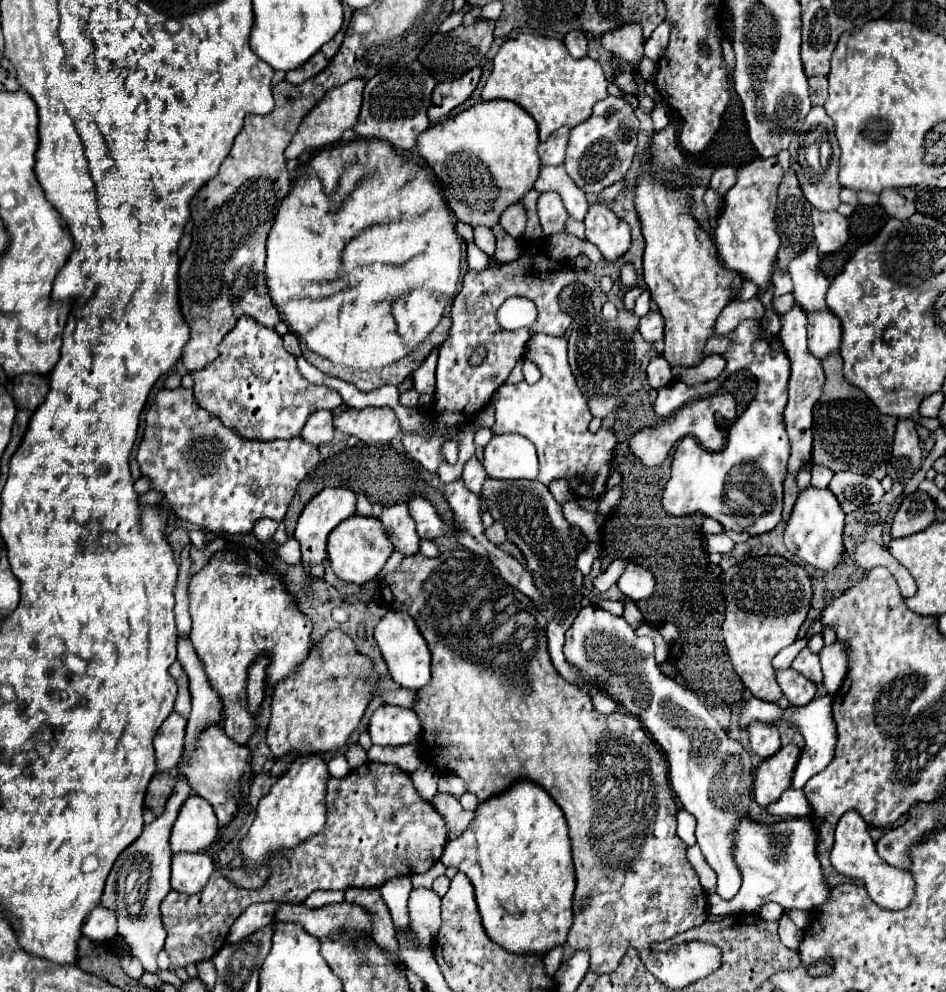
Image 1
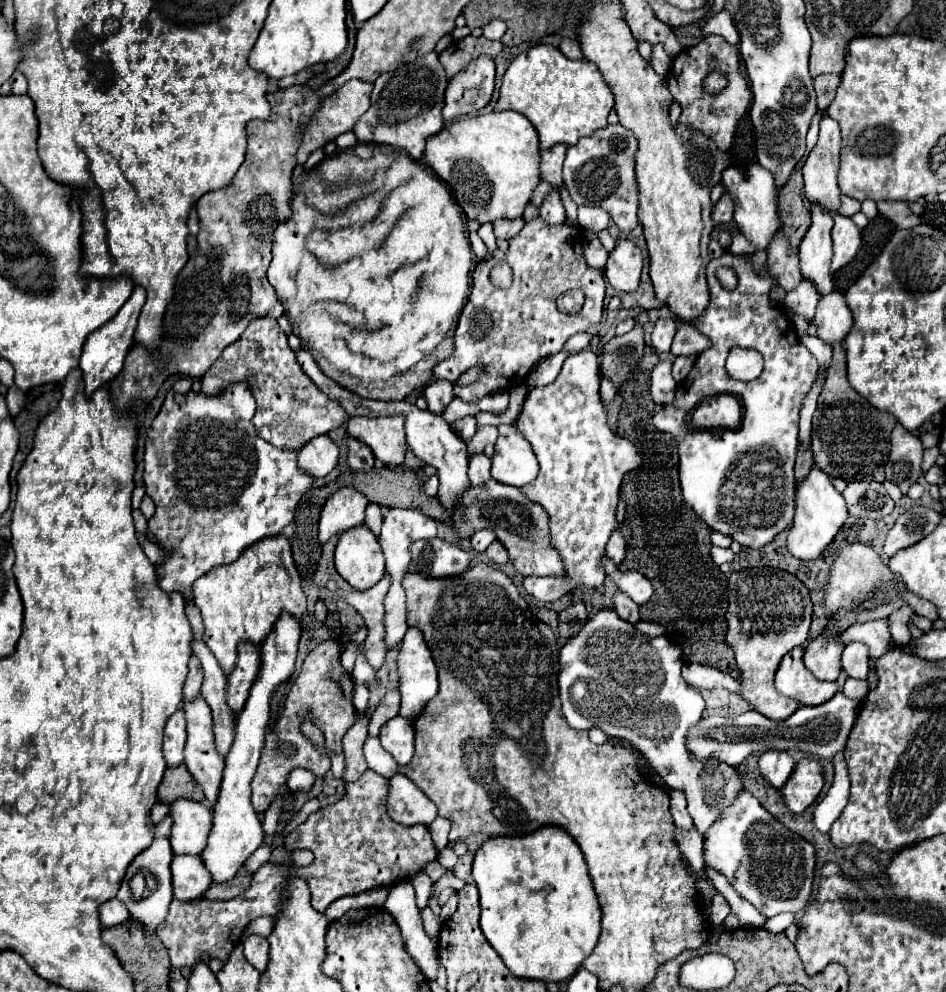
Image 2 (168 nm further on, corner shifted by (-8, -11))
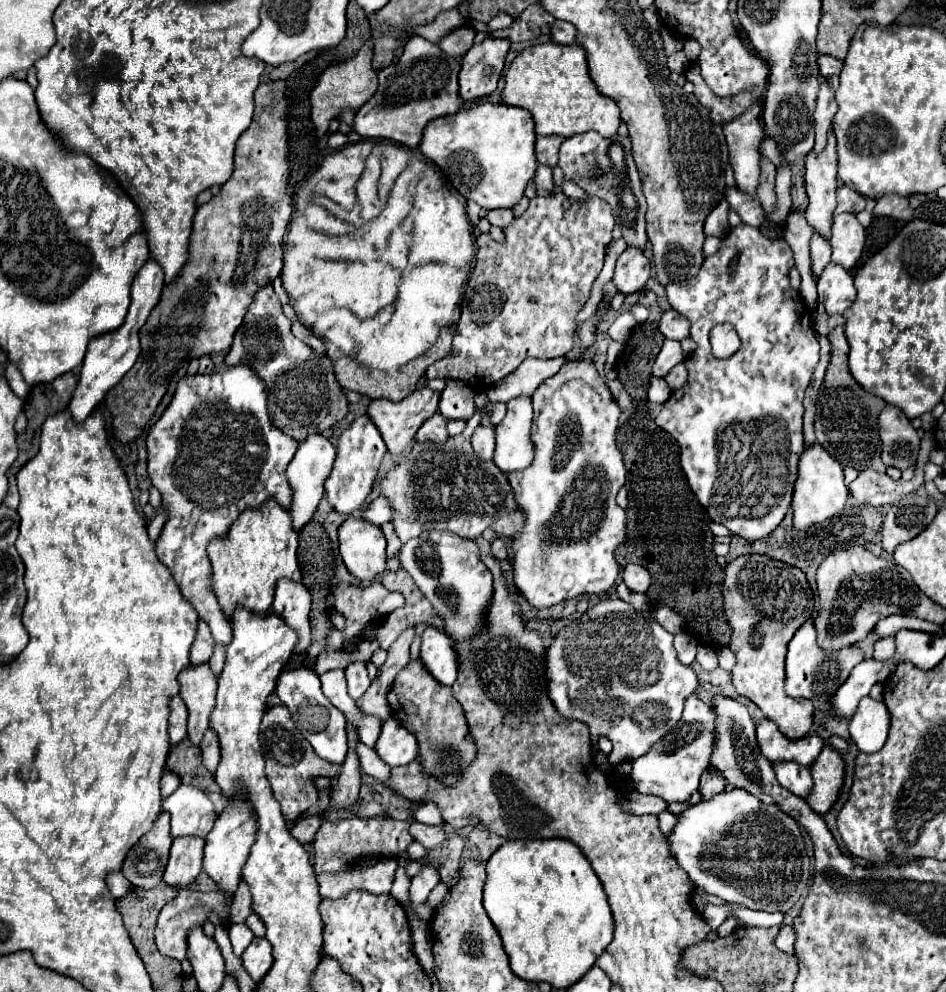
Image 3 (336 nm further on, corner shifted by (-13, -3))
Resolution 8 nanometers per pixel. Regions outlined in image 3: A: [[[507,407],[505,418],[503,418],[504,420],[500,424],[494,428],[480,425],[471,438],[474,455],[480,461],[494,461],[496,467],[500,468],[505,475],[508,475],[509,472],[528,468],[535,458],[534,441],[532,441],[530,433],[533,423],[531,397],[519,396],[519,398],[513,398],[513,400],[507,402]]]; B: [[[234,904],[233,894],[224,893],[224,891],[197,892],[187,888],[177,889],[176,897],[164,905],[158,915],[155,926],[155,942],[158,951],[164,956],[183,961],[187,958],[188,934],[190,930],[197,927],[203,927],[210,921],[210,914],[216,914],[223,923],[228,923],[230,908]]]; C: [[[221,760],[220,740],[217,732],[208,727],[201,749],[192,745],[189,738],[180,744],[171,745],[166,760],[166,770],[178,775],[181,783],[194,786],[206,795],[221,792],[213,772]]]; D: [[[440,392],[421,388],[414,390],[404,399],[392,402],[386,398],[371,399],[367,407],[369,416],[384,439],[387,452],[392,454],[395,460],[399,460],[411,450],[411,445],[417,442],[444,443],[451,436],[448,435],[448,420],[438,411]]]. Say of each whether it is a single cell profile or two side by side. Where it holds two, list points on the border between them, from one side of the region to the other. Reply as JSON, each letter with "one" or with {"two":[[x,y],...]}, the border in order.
{"A":{"two":[[495,427],[494,444],[493,460]]},"B":"one","C":{"two":[[201,749],[201,764],[205,769],[212,772]]},"D":{"two":[[436,412],[419,426],[414,436],[415,440]]}}

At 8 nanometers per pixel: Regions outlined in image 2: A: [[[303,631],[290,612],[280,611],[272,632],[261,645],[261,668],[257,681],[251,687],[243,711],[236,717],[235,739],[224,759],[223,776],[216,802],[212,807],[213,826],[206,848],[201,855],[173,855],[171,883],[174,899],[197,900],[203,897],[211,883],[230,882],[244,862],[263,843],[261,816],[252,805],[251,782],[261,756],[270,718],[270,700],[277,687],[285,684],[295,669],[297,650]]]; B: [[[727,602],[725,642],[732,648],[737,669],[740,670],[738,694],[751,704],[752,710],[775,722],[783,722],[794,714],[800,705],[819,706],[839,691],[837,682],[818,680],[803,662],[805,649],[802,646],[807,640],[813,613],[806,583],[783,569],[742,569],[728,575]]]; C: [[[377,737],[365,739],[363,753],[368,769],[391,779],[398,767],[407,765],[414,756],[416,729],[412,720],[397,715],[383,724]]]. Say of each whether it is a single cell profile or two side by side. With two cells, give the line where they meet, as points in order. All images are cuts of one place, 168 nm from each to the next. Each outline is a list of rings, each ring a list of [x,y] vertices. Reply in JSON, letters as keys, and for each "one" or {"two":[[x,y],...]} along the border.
{"A":{"two":[[201,855],[202,864],[212,882]]},"B":{"two":[[801,647],[796,645],[780,660],[773,682],[781,693],[795,698],[800,704]]},"C":{"two":[[378,737],[379,743],[399,765]]}}

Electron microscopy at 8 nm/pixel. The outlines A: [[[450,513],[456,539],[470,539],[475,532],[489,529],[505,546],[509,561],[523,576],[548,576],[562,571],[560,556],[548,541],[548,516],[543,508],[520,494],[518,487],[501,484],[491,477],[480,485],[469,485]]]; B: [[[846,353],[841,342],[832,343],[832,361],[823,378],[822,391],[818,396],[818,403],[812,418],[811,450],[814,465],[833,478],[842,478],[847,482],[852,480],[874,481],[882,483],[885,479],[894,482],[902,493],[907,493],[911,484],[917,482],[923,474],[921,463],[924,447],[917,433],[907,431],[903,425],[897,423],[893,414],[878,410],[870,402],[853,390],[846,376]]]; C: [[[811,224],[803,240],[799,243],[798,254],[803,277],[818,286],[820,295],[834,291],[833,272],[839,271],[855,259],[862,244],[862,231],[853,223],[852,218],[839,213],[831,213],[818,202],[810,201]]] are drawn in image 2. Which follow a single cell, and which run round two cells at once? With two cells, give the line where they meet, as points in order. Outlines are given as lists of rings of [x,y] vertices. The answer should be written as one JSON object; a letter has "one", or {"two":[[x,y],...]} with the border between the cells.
{"A":"one","B":{"two":[[897,423],[890,431],[888,437],[889,449],[887,461],[883,467],[886,478]]},"C":{"two":[[834,213],[831,229],[832,253],[829,264],[832,272]]}}

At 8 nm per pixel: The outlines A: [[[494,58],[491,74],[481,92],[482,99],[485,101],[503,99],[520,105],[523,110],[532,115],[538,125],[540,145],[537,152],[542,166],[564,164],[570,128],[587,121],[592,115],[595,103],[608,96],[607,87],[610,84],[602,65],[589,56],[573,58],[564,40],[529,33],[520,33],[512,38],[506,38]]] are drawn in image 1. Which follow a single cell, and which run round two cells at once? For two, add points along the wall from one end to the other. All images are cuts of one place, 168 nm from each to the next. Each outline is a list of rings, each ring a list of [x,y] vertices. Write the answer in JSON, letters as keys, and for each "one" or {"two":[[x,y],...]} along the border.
{"A":{"two":[[570,127],[566,124],[562,125],[540,142]]}}

